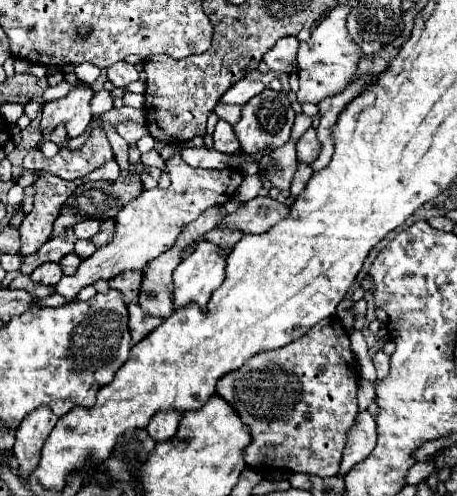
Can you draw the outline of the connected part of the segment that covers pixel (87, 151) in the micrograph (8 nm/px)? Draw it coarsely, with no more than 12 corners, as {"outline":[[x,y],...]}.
{"outline":[[103,127],[79,149],[63,147],[51,159],[31,149],[27,171],[51,171],[71,181],[89,175],[113,151]]}

